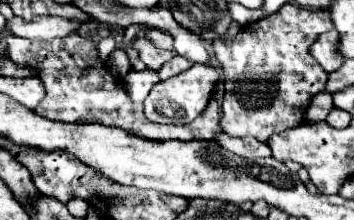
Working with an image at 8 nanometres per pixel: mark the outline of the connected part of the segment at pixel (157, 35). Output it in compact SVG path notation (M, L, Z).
M148 30L146 36L150 36L150 40L158 46L158 48L164 48L164 50L174 50L174 38L162 30Z

